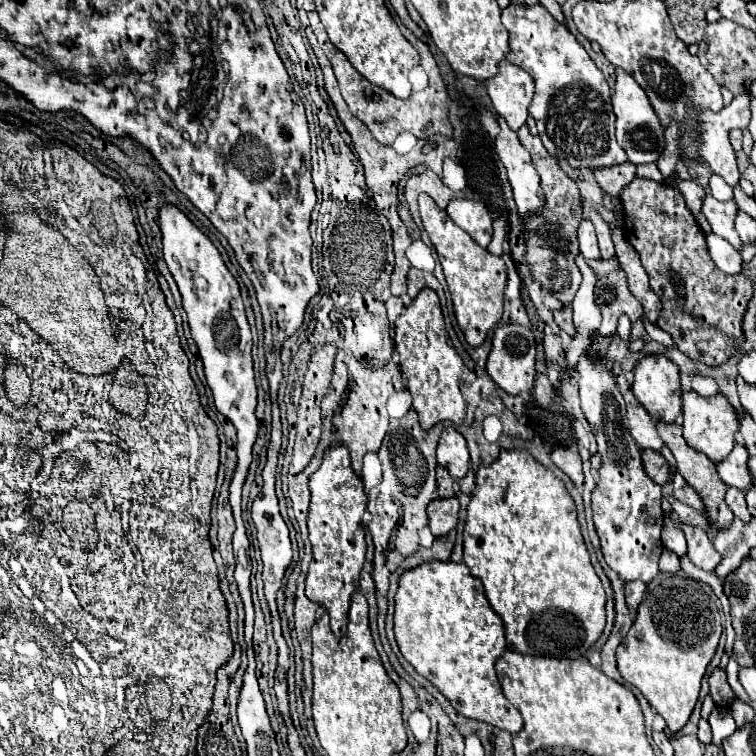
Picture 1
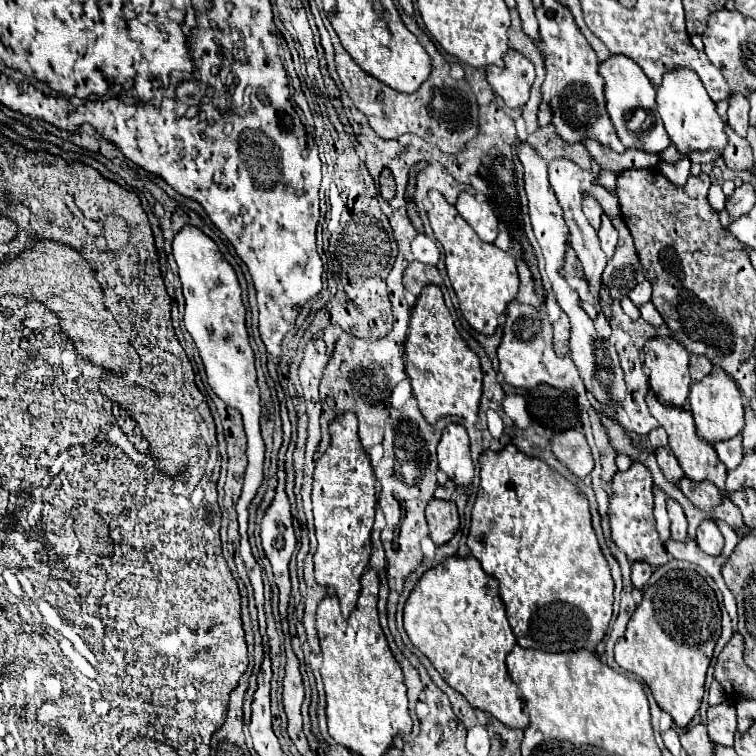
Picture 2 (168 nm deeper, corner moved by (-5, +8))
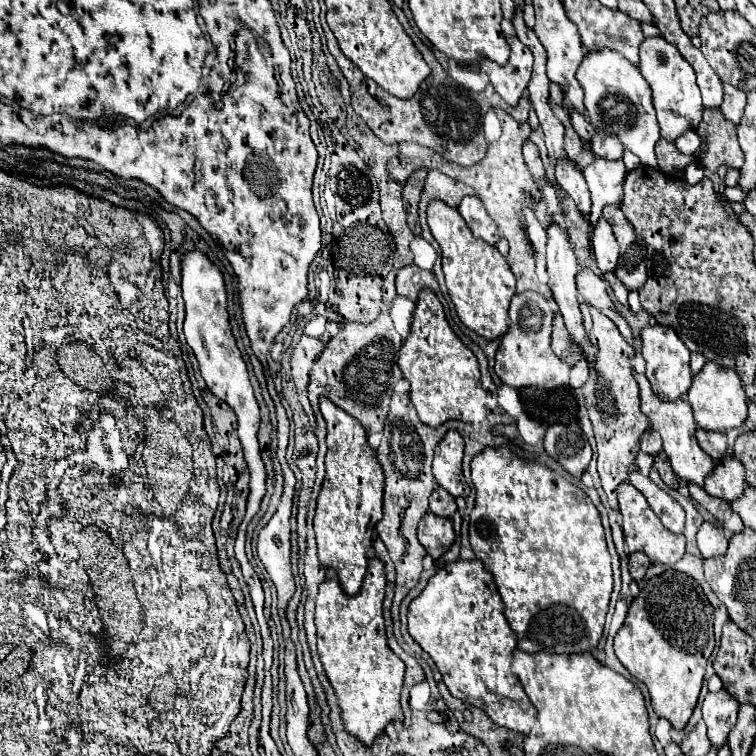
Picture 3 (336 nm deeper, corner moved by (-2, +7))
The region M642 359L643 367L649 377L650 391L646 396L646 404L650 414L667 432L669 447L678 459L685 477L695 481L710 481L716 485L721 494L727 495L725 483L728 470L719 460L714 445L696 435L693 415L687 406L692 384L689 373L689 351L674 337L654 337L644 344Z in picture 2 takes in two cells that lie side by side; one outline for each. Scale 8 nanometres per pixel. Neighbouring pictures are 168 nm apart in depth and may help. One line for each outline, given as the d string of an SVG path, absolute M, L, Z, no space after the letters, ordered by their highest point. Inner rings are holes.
M654 337L648 340L642 350L643 367L649 377L649 389L656 399L666 406L685 407L692 384L689 373L689 351L674 337Z
M651 390L647 393L646 404L650 414L658 420L660 427L667 432L669 447L678 459L685 477L695 481L710 481L716 485L721 494L727 495L725 483L728 470L725 464L719 460L714 445L707 443L696 435L695 422L688 406L676 408L661 404Z

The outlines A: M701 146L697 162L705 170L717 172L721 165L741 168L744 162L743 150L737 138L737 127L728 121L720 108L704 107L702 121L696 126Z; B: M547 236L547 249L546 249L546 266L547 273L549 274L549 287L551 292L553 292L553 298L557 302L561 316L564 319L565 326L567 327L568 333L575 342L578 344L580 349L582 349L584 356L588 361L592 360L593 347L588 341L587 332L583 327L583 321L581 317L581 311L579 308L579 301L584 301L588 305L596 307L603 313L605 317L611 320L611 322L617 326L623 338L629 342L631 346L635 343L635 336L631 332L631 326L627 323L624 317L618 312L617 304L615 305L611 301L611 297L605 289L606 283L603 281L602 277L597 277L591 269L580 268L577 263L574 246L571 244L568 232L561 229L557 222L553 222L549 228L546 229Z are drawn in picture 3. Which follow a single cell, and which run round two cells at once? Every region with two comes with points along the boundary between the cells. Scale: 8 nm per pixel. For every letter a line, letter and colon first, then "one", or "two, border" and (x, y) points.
A: one
B: two, border (580, 268), (575, 276), (575, 285), (579, 299)

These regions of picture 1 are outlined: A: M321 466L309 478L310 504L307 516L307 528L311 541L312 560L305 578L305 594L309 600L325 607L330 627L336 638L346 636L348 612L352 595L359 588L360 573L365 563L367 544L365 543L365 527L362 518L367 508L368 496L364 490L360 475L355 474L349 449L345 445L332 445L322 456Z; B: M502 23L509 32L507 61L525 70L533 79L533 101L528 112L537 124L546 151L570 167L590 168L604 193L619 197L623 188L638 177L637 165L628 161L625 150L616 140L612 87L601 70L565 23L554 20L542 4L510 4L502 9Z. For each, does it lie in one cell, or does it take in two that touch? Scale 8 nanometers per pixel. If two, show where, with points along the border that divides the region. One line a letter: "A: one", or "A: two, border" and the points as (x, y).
A: one
B: two, border (627, 161), (615, 165), (595, 167), (591, 170)

